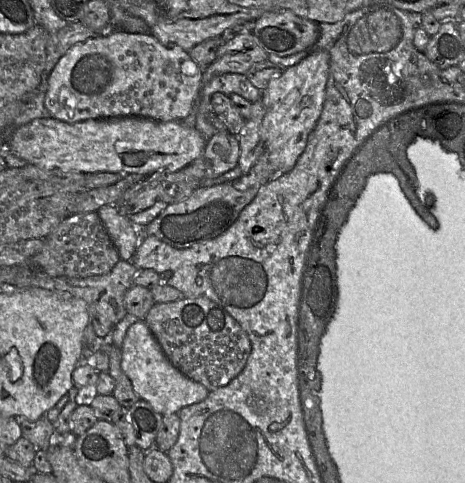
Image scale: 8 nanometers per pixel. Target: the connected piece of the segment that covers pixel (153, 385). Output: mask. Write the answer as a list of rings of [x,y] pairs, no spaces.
[[[138,319],[129,327],[121,351],[122,370],[131,381],[134,391],[161,415],[177,413],[185,406],[199,403],[205,400],[210,392],[170,363],[144,319]]]

